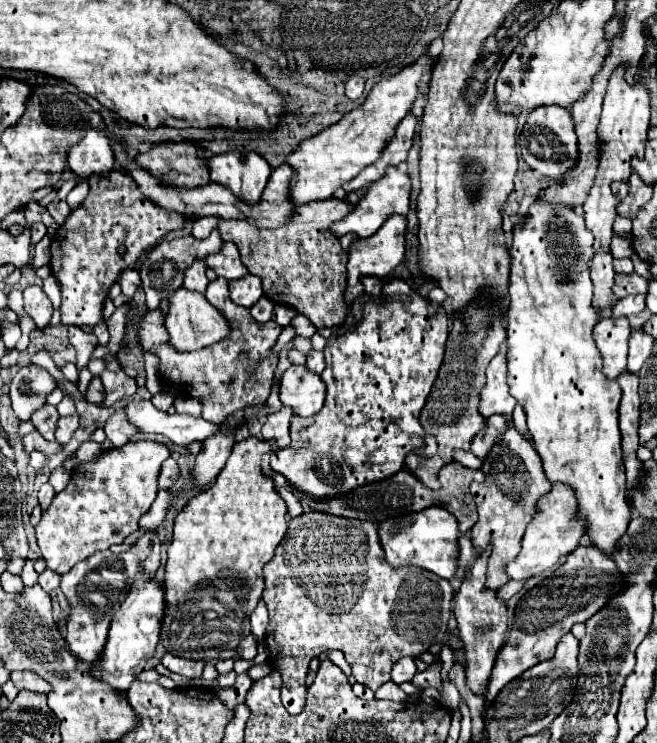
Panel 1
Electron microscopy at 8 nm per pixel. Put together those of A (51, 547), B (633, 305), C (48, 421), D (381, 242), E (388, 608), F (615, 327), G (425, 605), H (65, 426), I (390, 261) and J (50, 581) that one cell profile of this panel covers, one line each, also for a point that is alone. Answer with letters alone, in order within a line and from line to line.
A
B
C
D I
E G
F
H
J

